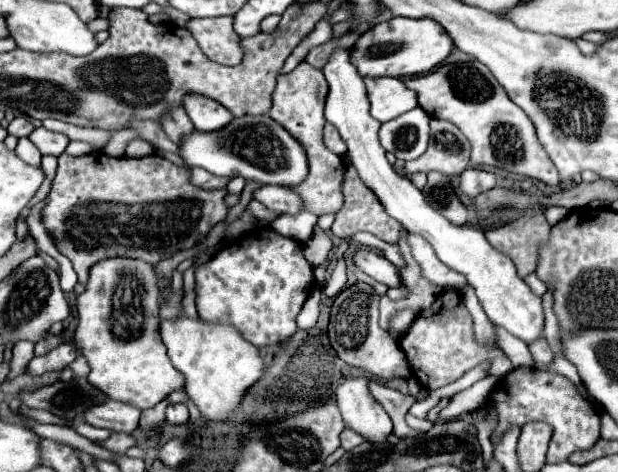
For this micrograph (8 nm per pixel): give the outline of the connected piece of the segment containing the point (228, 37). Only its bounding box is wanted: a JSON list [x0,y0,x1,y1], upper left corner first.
[188,17,244,65]

